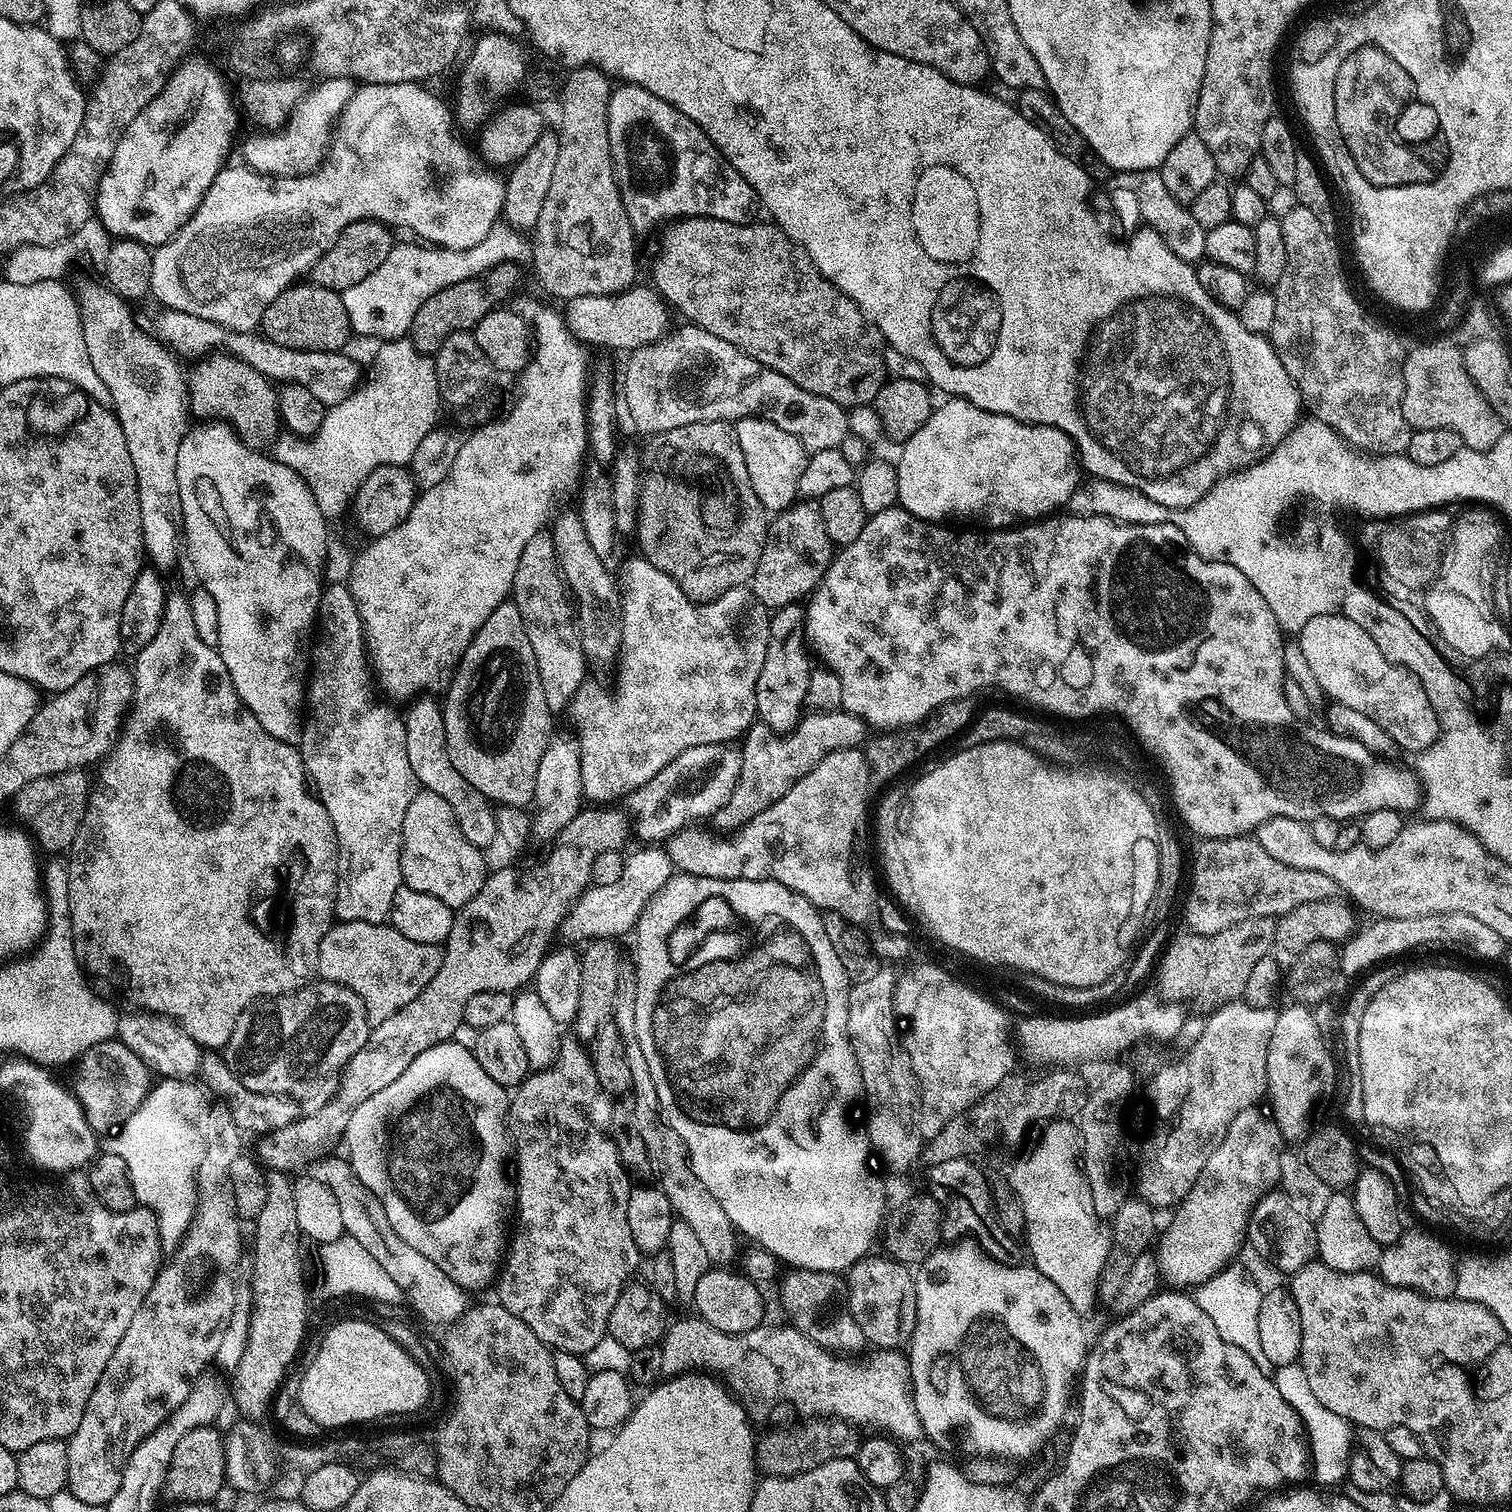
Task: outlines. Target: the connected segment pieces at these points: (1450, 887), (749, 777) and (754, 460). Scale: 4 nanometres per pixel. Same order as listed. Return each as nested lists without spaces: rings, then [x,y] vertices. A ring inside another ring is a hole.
[[[1279,816],[1278,818],[1270,819],[1266,823],[1260,825],[1256,831],[1256,837],[1261,842],[1264,850],[1268,852],[1272,858],[1286,864],[1286,866],[1292,866],[1292,868],[1300,868],[1301,870],[1314,870],[1314,872],[1321,872],[1325,876],[1332,878],[1337,884],[1337,887],[1344,893],[1344,891],[1350,896],[1348,897],[1357,907],[1362,906],[1364,909],[1374,913],[1372,915],[1383,918],[1394,919],[1406,919],[1406,918],[1418,918],[1428,914],[1446,914],[1447,912],[1456,911],[1456,907],[1462,902],[1462,896],[1460,896],[1460,884],[1464,878],[1469,877],[1471,869],[1474,867],[1475,862],[1482,862],[1482,842],[1478,842],[1478,838],[1473,832],[1466,831],[1460,824],[1450,823],[1448,820],[1429,820],[1427,822],[1419,822],[1420,824],[1412,824],[1412,822],[1405,823],[1402,834],[1398,834],[1398,838],[1394,838],[1390,846],[1382,847],[1377,850],[1373,848],[1367,848],[1363,844],[1351,847],[1350,850],[1337,851],[1333,848],[1324,846],[1318,846],[1318,842],[1314,839],[1314,834],[1311,827],[1302,820],[1286,818],[1285,816]],[[1404,889],[1408,890],[1412,896],[1412,901],[1408,903],[1400,900],[1400,895],[1403,894]]]
[[[817,712],[805,715],[796,729],[787,734],[771,732],[759,722],[753,723],[746,733],[740,748],[742,770],[734,786],[734,794],[716,811],[714,823],[720,830],[738,830],[747,820],[754,819],[759,812],[774,806],[798,783],[822,758],[843,748],[860,748],[865,743],[866,725],[860,717],[845,712]]]
[[[747,416],[735,421],[734,427],[738,446],[742,446],[742,458],[746,458],[750,486],[754,486],[754,494],[758,494],[758,502],[762,502],[765,512],[779,514],[792,507],[800,496],[798,478],[802,478],[802,470],[806,470],[810,453],[794,434],[786,434],[782,426],[774,426],[774,422],[763,416]]]

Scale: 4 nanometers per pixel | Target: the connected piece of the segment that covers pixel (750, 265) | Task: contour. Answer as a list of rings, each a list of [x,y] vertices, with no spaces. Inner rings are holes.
[[[690,216],[681,218],[667,225],[668,233],[664,236],[664,245],[660,248],[660,257],[652,268],[652,280],[656,291],[669,305],[673,304],[684,315],[683,319],[689,324],[696,324],[702,330],[722,338],[722,342],[730,342],[738,350],[742,350],[750,358],[762,362],[769,370],[778,370],[790,382],[802,386],[810,394],[818,394],[822,398],[830,398],[830,402],[838,402],[849,410],[860,405],[871,405],[875,401],[878,390],[882,390],[885,380],[889,379],[888,367],[884,364],[886,345],[884,335],[864,317],[862,310],[842,290],[838,290],[828,279],[819,272],[810,258],[810,254],[800,244],[793,242],[784,231],[777,228],[775,223],[755,224],[731,224],[705,216]]]

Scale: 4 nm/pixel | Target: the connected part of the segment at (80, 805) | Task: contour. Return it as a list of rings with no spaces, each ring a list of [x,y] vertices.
[[[75,768],[69,772],[60,772],[56,776],[43,776],[18,790],[14,797],[16,816],[41,853],[64,854],[75,845],[76,837],[80,835],[80,823],[84,820],[84,813],[88,811],[88,774],[83,768]]]

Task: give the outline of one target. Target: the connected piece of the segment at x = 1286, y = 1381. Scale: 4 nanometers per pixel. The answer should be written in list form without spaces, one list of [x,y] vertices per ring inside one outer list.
[[[1298,1362],[1277,1369],[1274,1379],[1279,1394],[1285,1398],[1286,1402],[1290,1402],[1304,1423],[1305,1433],[1309,1441],[1313,1479],[1316,1478],[1317,1482],[1322,1484],[1320,1486],[1324,1488],[1340,1481],[1344,1482],[1347,1479],[1349,1462],[1354,1450],[1354,1434],[1350,1432],[1352,1428],[1349,1421],[1334,1414],[1332,1410],[1327,1410],[1326,1406],[1318,1401],[1310,1388],[1310,1382],[1306,1379],[1304,1368]]]

